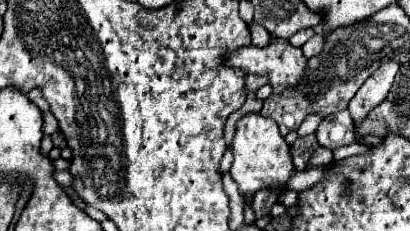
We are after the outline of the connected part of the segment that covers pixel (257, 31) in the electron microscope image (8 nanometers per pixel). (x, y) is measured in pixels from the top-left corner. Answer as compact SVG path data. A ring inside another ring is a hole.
M249 25L251 41L254 46L267 46L270 43L271 36L262 25Z

